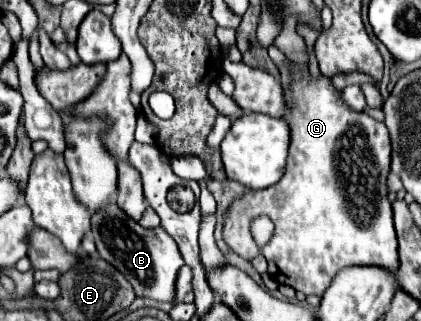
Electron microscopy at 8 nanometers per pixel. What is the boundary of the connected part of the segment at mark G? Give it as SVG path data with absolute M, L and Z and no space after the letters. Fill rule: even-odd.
M290 62L290 90L284 90L286 96L286 114L282 116L290 128L290 150L286 160L284 176L264 188L264 190L246 190L238 200L232 200L224 212L222 238L232 252L244 260L252 260L258 254L264 254L272 274L272 260L276 264L276 278L280 284L288 284L298 292L322 296L336 272L344 266L372 266L378 264L392 272L398 272L398 244L392 224L392 204L388 200L388 172L390 172L390 134L384 122L370 118L364 112L354 112L340 98L340 90L334 88L332 78L320 74L312 76L308 68ZM266 214L274 224L274 236L264 246L258 248L250 236L250 220Z

